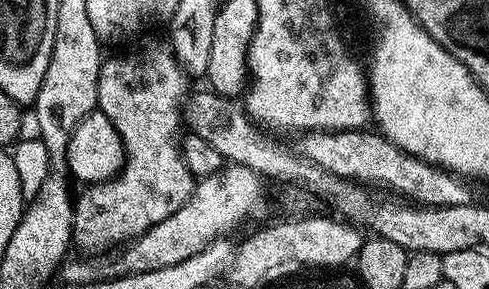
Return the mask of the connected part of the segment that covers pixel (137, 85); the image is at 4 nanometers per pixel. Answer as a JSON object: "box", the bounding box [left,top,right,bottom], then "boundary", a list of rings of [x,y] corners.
{"box":[73,46,195,252],"boundary":[[[162,46],[162,48],[149,48],[146,52],[129,52],[126,56],[113,56],[110,60],[108,57],[102,63],[99,70],[99,98],[97,99],[97,107],[100,112],[107,114],[107,118],[111,118],[111,126],[115,126],[115,130],[121,136],[121,141],[125,147],[125,166],[114,180],[108,180],[102,184],[88,185],[84,189],[85,193],[81,197],[79,195],[76,197],[73,206],[73,244],[76,247],[81,247],[85,252],[105,252],[108,248],[114,247],[113,249],[116,249],[118,246],[124,246],[130,240],[133,240],[137,236],[142,236],[147,230],[151,230],[151,226],[163,222],[163,218],[171,218],[171,214],[175,214],[175,210],[179,210],[179,206],[183,206],[183,202],[187,202],[187,198],[191,198],[195,178],[191,174],[184,156],[181,155],[181,145],[179,143],[179,137],[182,135],[181,128],[183,130],[183,105],[191,92],[189,83],[191,83],[191,80],[185,69],[182,68],[172,51],[165,46]]]}

